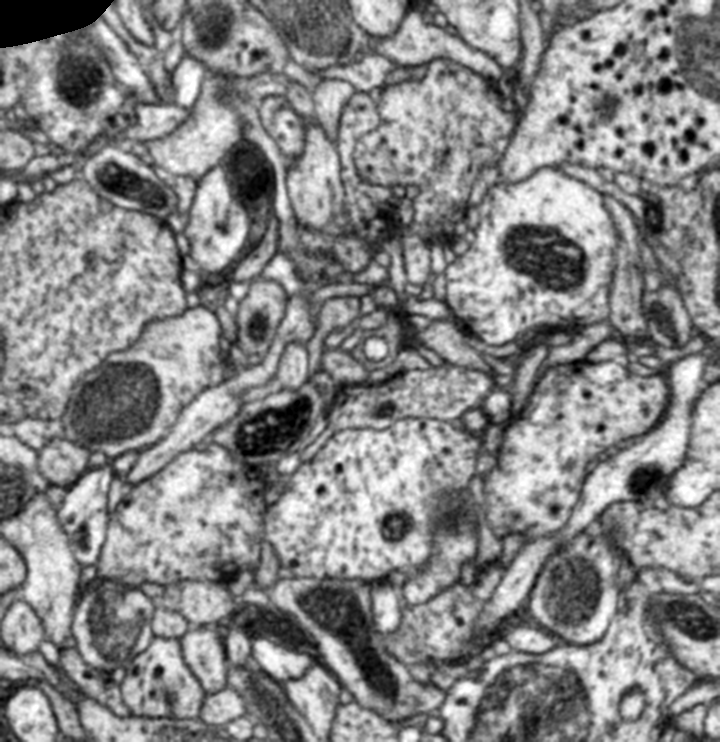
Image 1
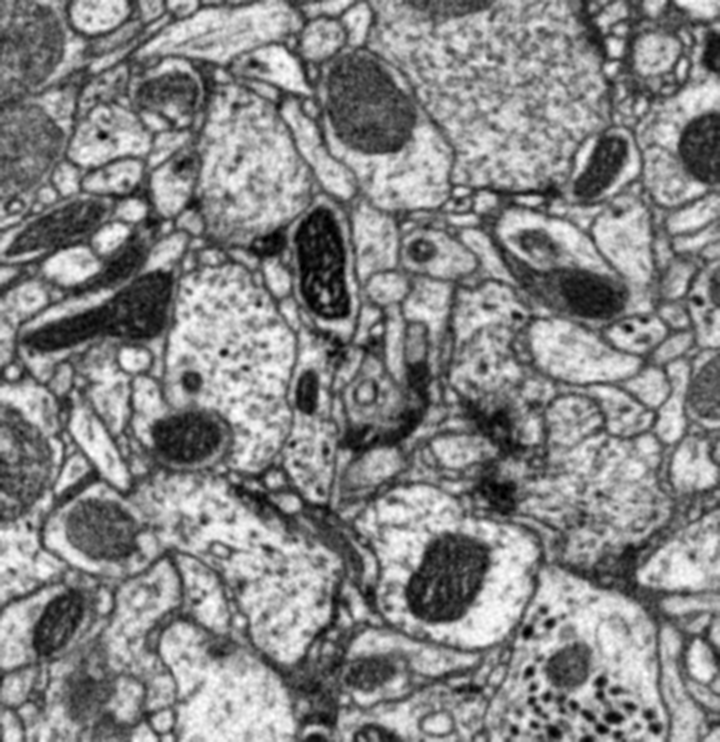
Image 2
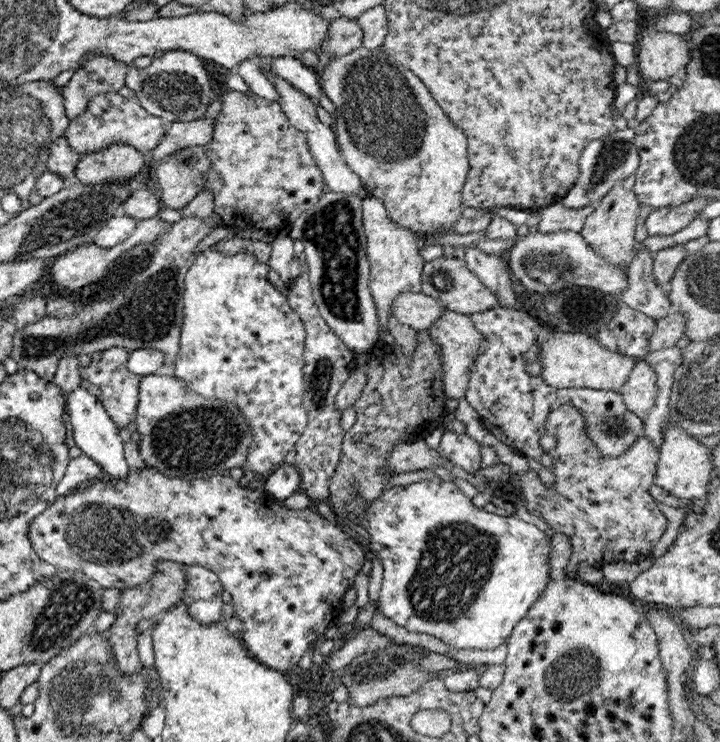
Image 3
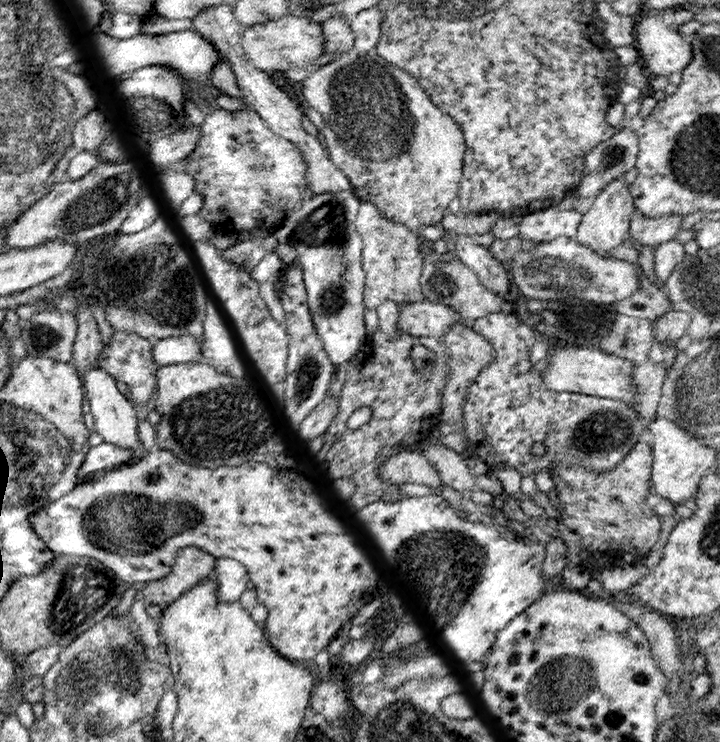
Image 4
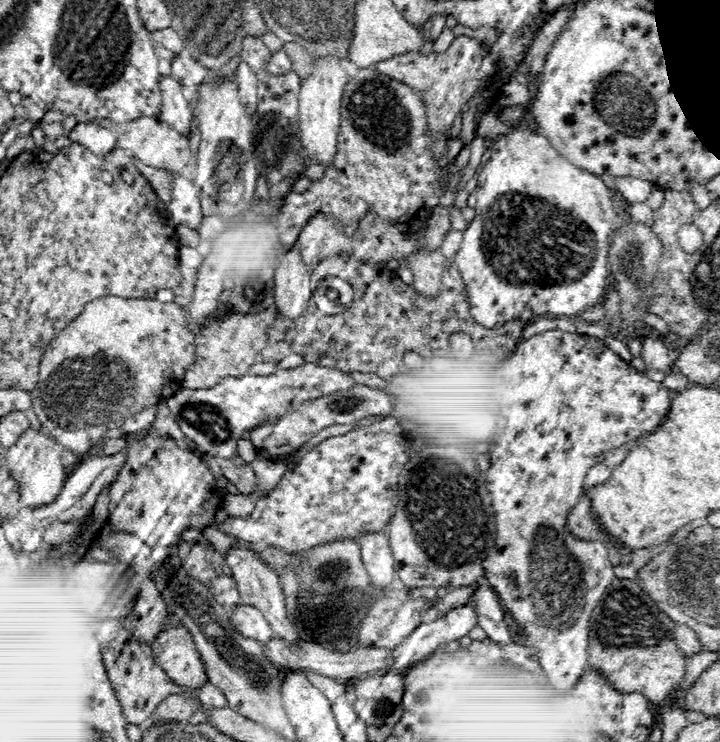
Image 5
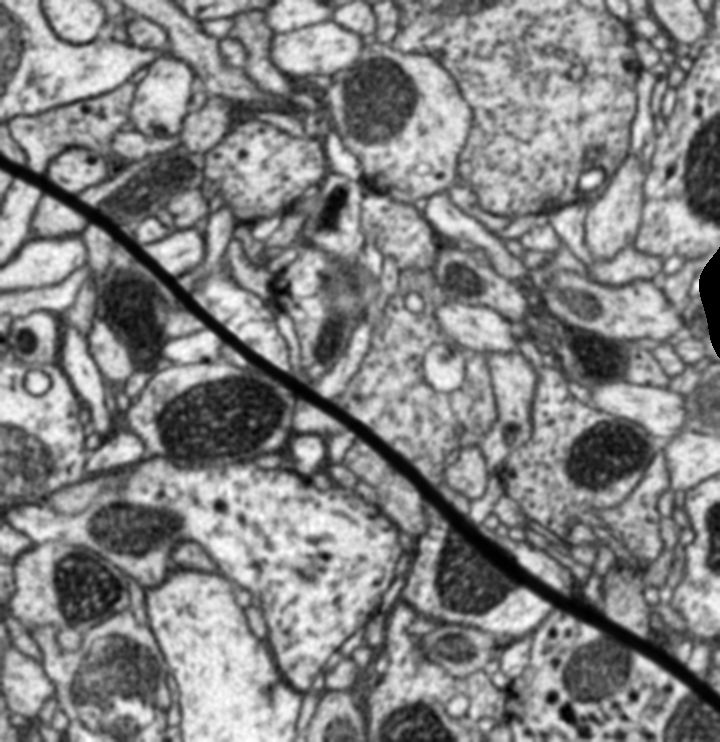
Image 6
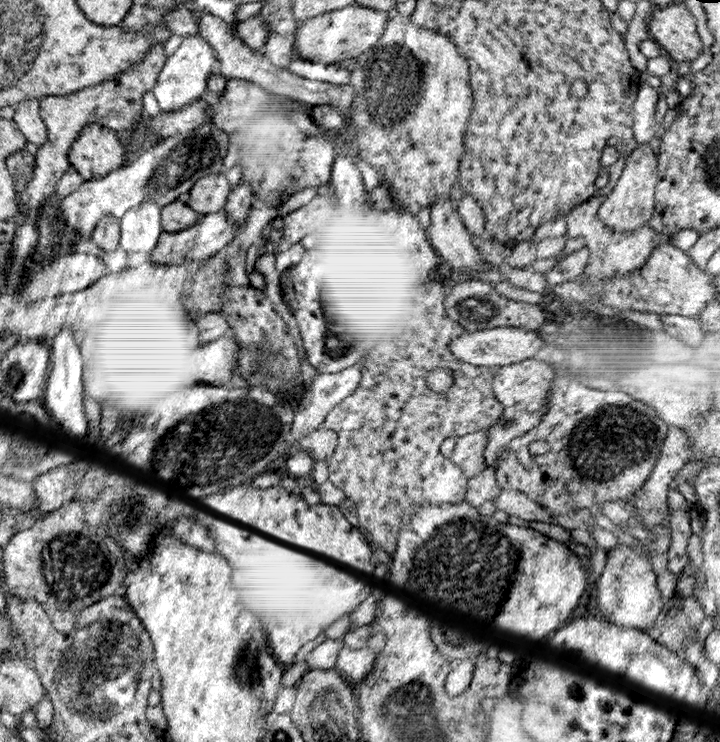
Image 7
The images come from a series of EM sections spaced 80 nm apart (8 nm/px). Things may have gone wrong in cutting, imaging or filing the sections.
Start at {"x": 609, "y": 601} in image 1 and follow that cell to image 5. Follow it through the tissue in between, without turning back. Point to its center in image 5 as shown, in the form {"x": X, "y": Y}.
{"x": 564, "y": 399}

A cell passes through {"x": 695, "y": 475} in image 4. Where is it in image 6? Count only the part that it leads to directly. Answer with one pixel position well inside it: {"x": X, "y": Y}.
{"x": 693, "y": 456}

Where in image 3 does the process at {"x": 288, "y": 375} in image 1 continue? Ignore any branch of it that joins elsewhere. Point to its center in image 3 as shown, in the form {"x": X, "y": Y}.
{"x": 417, "y": 311}

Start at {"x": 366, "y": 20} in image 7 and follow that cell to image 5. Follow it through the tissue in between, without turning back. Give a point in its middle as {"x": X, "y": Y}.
{"x": 35, "y": 462}

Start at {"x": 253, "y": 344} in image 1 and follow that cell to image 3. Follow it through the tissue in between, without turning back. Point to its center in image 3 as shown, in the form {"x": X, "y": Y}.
{"x": 448, "y": 280}

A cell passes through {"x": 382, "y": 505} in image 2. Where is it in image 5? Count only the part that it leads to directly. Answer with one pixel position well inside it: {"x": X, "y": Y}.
{"x": 538, "y": 248}

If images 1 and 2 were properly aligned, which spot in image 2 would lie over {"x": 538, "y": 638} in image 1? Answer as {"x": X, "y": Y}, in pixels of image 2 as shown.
{"x": 65, "y": 489}

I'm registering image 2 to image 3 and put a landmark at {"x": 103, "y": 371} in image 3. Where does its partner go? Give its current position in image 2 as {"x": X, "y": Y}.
{"x": 100, "y": 365}

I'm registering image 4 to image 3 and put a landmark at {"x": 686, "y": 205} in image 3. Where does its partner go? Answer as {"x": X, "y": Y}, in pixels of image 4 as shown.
{"x": 680, "y": 209}

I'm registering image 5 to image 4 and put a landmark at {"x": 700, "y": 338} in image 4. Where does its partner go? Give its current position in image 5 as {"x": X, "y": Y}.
{"x": 269, "y": 33}

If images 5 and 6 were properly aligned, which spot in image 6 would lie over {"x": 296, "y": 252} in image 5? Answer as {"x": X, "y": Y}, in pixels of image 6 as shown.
{"x": 486, "y": 337}

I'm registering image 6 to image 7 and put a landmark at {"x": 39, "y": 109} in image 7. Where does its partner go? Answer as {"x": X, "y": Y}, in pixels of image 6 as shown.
{"x": 13, "y": 128}

